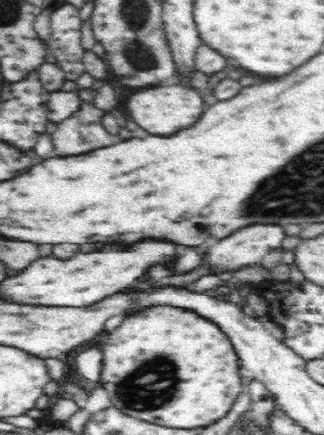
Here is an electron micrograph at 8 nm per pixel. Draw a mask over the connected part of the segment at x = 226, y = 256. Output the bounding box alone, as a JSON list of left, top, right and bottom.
[208,222,286,270]

